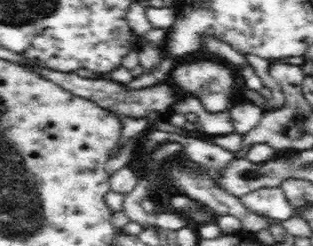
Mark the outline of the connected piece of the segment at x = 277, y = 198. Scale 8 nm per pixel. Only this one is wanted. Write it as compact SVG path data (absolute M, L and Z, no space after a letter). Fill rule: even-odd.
M281 185L257 188L257 190L248 192L240 199L252 213L257 212L257 214L269 216L275 220L284 221L296 214Z

